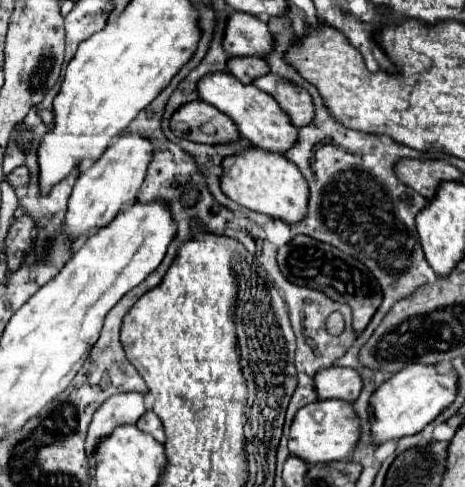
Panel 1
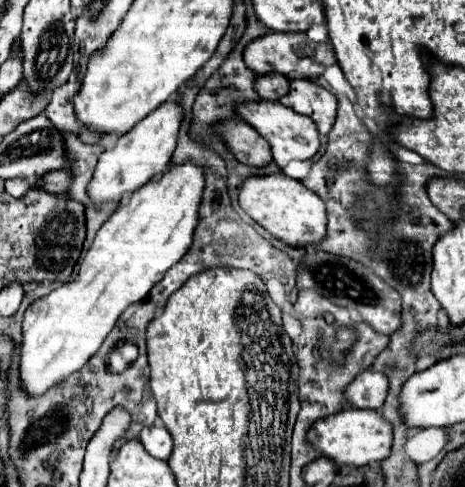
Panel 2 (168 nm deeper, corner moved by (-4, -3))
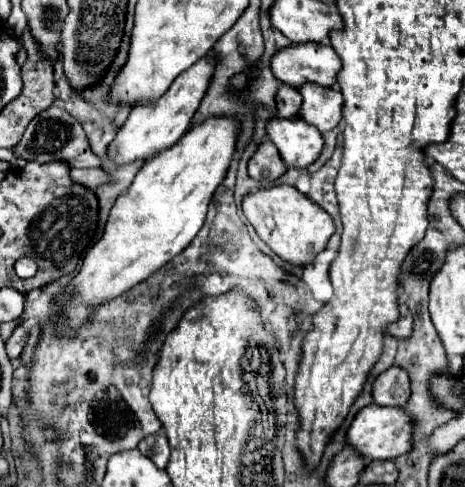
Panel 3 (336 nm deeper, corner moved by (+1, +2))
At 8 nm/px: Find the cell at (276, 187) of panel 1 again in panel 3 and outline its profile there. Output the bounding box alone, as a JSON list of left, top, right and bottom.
[243,184,333,266]

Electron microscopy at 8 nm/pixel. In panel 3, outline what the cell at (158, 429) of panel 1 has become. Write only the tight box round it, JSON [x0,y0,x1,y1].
[139,432,169,470]

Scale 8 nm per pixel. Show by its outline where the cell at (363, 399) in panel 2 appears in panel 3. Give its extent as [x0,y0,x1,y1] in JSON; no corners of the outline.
[373,366,411,406]

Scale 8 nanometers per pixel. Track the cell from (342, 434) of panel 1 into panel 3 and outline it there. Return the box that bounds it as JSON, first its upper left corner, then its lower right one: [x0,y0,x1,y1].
[347,404,413,462]

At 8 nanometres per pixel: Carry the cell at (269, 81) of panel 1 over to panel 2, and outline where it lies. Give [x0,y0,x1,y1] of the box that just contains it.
[280,79,336,135]

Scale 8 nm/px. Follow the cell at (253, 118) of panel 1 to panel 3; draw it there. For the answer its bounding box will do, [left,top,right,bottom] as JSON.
[267,120,323,168]

